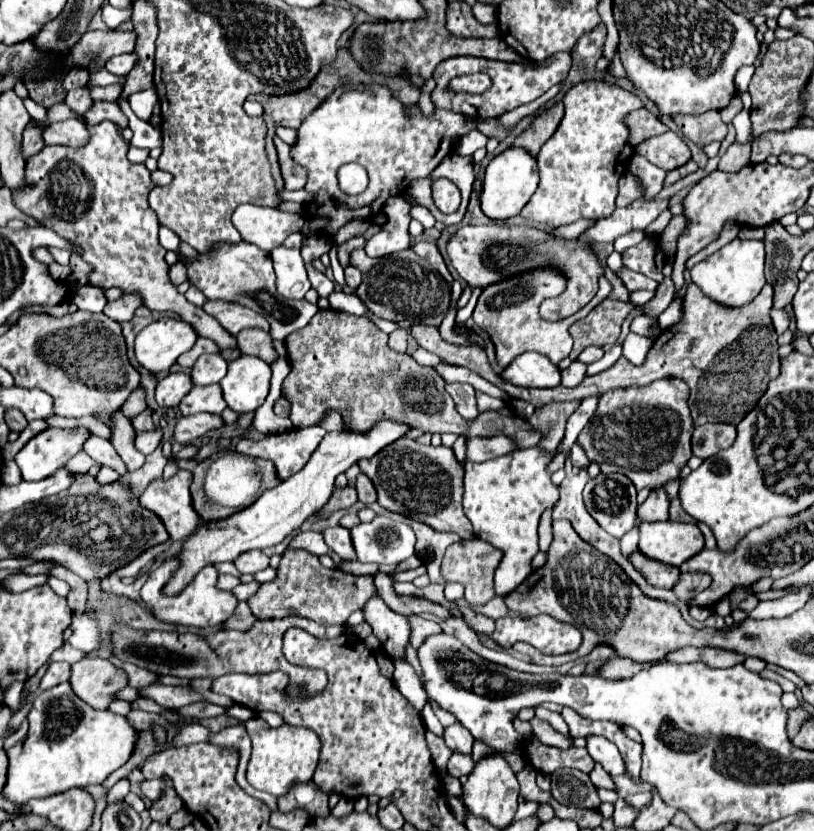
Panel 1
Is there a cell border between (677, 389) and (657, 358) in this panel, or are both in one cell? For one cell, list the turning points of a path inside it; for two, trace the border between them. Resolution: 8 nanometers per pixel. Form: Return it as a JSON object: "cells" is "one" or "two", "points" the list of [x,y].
{"cells":"two","points":[[612,389],[647,385],[657,381],[659,378],[671,376],[683,379],[689,387],[689,408],[693,419],[693,426],[695,427]]}

